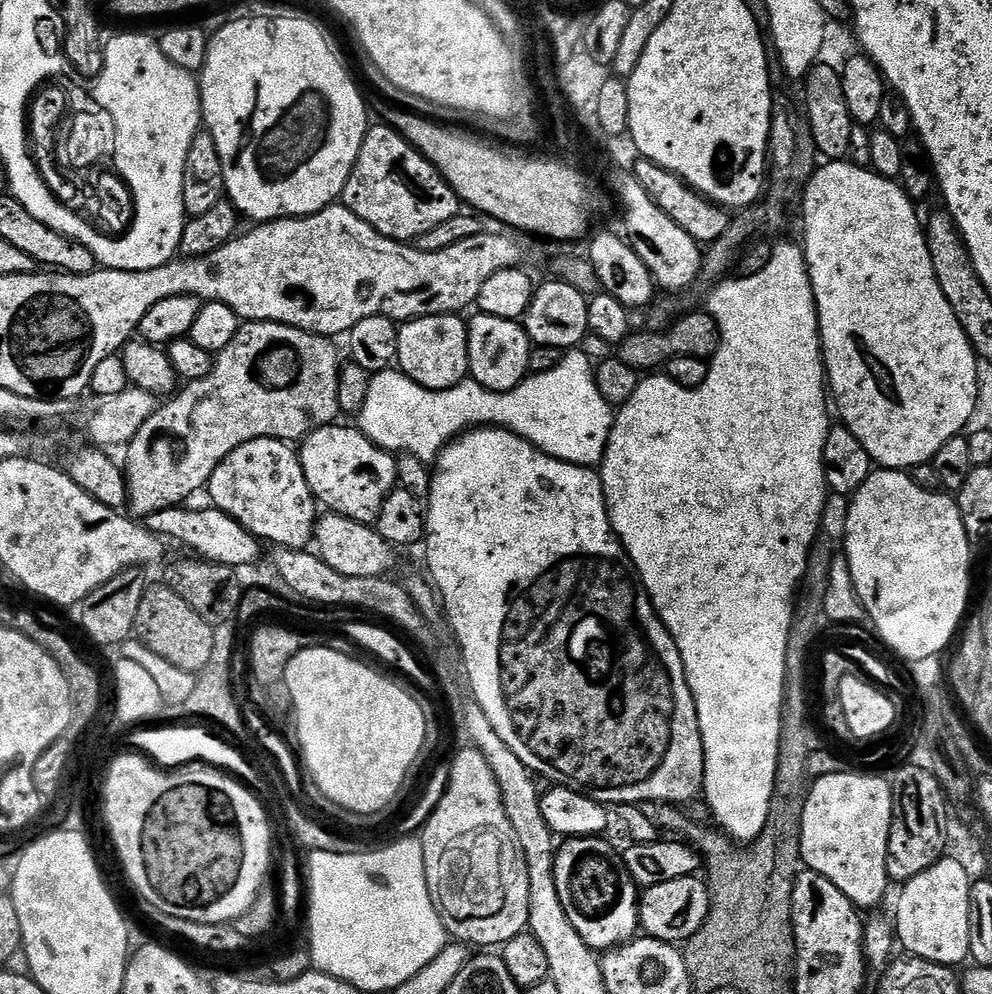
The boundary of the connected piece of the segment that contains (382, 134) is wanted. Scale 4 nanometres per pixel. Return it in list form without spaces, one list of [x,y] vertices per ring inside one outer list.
[[[383,122],[369,127],[362,150],[358,150],[358,162],[350,170],[342,203],[374,230],[401,242],[414,242],[426,230],[447,222],[462,210],[460,199],[435,166]]]

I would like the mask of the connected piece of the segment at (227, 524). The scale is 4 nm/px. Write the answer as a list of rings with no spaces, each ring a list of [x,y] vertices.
[[[184,506],[167,508],[146,516],[142,523],[148,532],[165,539],[171,537],[194,550],[193,553],[197,557],[214,564],[242,568],[242,566],[254,563],[259,558],[260,548],[262,548],[259,540],[252,533],[245,530],[238,521],[226,515],[224,511],[215,506],[207,507],[198,510]]]

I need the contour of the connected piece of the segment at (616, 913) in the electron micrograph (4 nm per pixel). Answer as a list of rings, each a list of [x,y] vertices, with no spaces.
[[[582,836],[579,838],[568,838],[557,847],[556,861],[554,862],[554,886],[558,890],[558,899],[562,904],[562,910],[566,912],[566,918],[570,920],[570,926],[574,926],[574,930],[578,930],[578,934],[582,938],[582,942],[586,942],[593,950],[612,950],[617,946],[623,946],[637,935],[640,928],[640,902],[638,899],[638,886],[632,881],[632,875],[628,873],[628,869],[624,867],[623,859],[615,852],[610,845],[607,844],[607,839],[597,838],[594,836]]]

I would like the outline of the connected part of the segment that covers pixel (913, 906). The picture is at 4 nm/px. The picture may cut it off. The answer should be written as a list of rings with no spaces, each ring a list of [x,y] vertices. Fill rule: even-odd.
[[[941,858],[930,870],[922,870],[918,878],[910,878],[908,883],[899,889],[900,897],[896,900],[896,916],[894,915],[894,932],[904,943],[905,953],[917,960],[929,960],[935,964],[957,966],[969,959],[970,950],[970,894],[973,883],[968,880],[962,867],[947,858]]]

